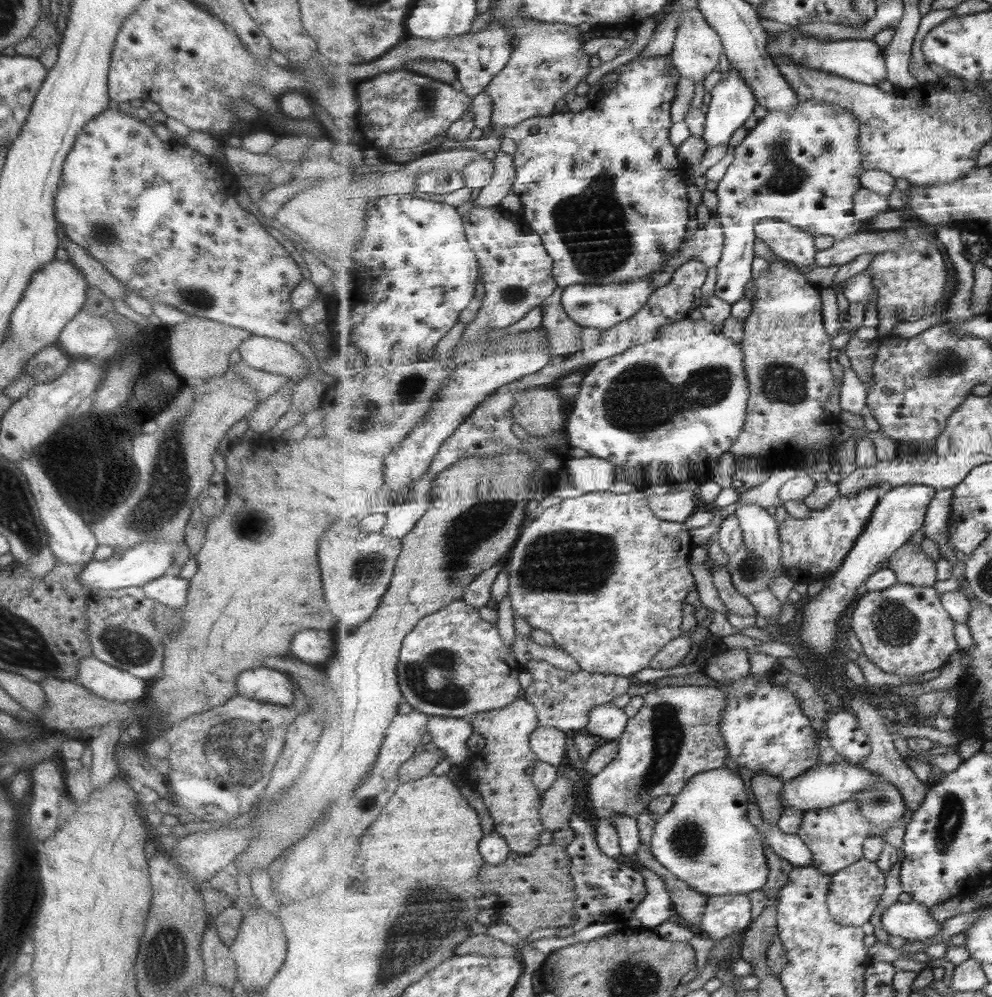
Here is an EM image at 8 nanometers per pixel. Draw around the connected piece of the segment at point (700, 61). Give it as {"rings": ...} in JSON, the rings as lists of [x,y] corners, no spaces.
{"rings":[[[698,7],[680,16],[675,48],[670,58],[682,78],[703,80],[724,54],[719,33],[707,22]]]}

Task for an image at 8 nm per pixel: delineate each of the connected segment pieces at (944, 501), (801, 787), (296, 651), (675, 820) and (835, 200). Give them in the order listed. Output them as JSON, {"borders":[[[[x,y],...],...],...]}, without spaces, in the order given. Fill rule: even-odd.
{"borders":[[[[953,489],[939,490],[935,498],[931,501],[926,516],[926,523],[922,530],[926,537],[938,544],[938,548],[943,554],[949,554],[953,562],[965,558],[959,553],[951,553],[948,547],[948,526],[951,516],[951,499]]],[[[845,761],[838,764],[820,764],[804,772],[802,775],[791,780],[786,780],[782,794],[784,808],[797,809],[800,811],[829,808],[847,800],[853,800],[857,794],[871,786],[878,780],[878,773],[852,766]]],[[[303,629],[291,637],[291,654],[311,666],[322,668],[333,654],[334,631]]],[[[736,768],[699,773],[654,826],[652,853],[679,880],[709,897],[762,890],[770,875],[770,863],[759,829],[749,818],[749,806],[747,786]]],[[[807,99],[800,101],[800,103],[792,111],[773,111],[768,112],[762,119],[757,121],[755,127],[747,132],[747,135],[740,142],[740,144],[734,150],[734,161],[728,168],[726,175],[721,182],[718,182],[718,186],[715,190],[718,196],[718,217],[723,225],[723,231],[727,236],[727,242],[725,250],[723,250],[722,259],[719,262],[717,268],[718,282],[716,284],[715,295],[729,304],[733,305],[743,300],[746,297],[746,290],[750,288],[753,274],[751,274],[751,266],[753,266],[753,243],[755,242],[756,233],[755,226],[759,224],[761,220],[779,220],[781,222],[787,222],[811,234],[817,238],[819,236],[833,236],[836,241],[846,240],[847,238],[859,233],[861,230],[861,221],[855,217],[855,197],[862,187],[862,180],[860,175],[863,173],[863,159],[864,154],[861,152],[859,137],[861,134],[860,120],[849,109],[842,107],[841,105],[834,105],[833,103],[823,103],[821,101],[815,101]]]]}

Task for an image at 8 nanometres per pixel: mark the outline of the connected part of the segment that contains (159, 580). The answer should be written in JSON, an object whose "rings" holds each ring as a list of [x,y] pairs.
{"rings":[[[170,572],[152,578],[139,587],[145,596],[152,598],[156,603],[178,609],[183,606],[188,581]]]}

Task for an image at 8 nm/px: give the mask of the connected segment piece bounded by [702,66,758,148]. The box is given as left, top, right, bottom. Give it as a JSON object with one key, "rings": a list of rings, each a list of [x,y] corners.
{"rings":[[[729,67],[730,74],[719,80],[719,83],[711,90],[708,100],[708,112],[706,113],[706,130],[702,139],[706,147],[728,145],[735,134],[735,130],[739,130],[747,118],[753,114],[758,100],[755,98],[754,89],[746,84],[746,80],[742,77],[741,72],[737,68]]]}

